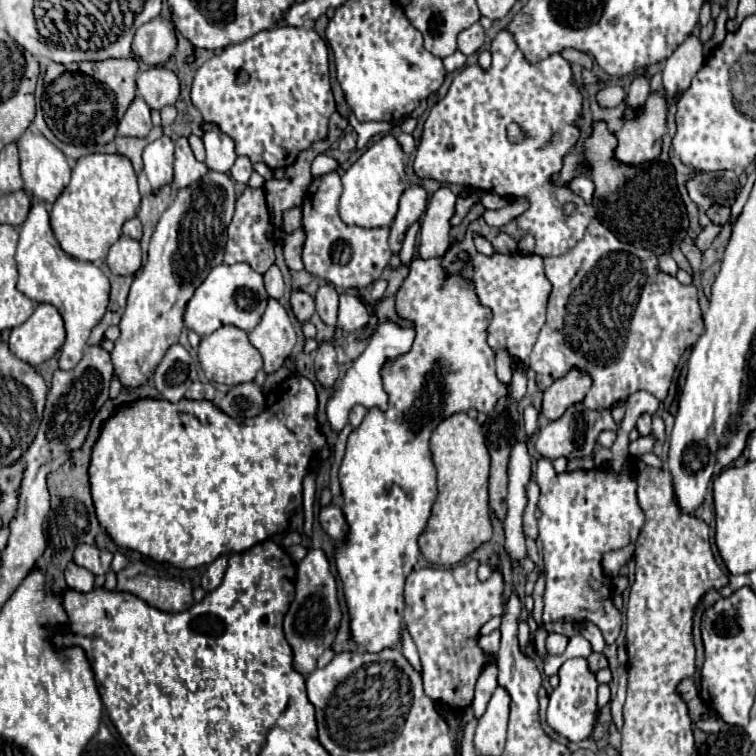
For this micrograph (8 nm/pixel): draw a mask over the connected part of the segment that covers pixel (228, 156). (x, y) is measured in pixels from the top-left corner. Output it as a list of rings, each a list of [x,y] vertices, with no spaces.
[[[204,124],[204,146],[206,146],[206,164],[210,170],[228,174],[236,154],[234,154],[234,142],[232,138],[224,136],[218,128],[212,128],[210,124]]]

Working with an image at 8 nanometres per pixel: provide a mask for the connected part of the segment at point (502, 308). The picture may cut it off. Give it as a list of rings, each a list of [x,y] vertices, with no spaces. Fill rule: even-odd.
[[[498,254],[474,256],[474,292],[482,306],[490,308],[492,320],[488,324],[488,346],[510,354],[512,370],[528,370],[528,356],[536,338],[546,324],[546,306],[552,284],[544,274],[544,260],[538,254]]]

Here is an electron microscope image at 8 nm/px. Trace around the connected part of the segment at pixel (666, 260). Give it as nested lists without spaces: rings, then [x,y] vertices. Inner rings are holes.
[[[662,254],[662,256],[658,258],[658,262],[660,262],[660,270],[662,270],[662,272],[666,272],[666,274],[670,274],[670,276],[676,276],[678,266],[676,266],[676,262],[674,262],[674,258],[672,258],[670,254]]]

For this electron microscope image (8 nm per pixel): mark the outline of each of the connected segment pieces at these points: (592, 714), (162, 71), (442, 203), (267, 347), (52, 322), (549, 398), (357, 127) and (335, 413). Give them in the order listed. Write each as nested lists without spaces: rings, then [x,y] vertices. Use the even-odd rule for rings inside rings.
[[[570,658],[562,664],[560,686],[550,694],[546,720],[554,732],[568,738],[570,742],[586,740],[596,726],[596,678],[588,670],[586,658]]]
[[[162,66],[138,72],[136,84],[138,84],[138,94],[146,100],[146,104],[152,110],[162,110],[164,106],[176,104],[180,94],[180,82],[176,74]]]
[[[442,186],[438,192],[432,194],[420,230],[420,258],[438,258],[450,248],[450,218],[454,214],[454,204],[456,194],[448,186]]]
[[[268,300],[268,308],[260,324],[248,334],[252,346],[260,352],[264,360],[264,372],[272,374],[284,366],[286,356],[296,344],[296,332],[288,318],[288,312],[278,304],[278,300]]]
[[[38,304],[34,314],[10,332],[10,352],[32,366],[52,358],[64,344],[64,322],[52,304]]]
[[[572,368],[566,376],[556,380],[546,392],[542,402],[542,414],[548,420],[560,418],[568,406],[582,402],[592,386],[592,378],[580,368]]]
[[[353,113],[349,115],[348,121],[357,134],[357,149],[365,148],[374,135],[387,134],[393,127],[387,122],[359,122]]]
[[[382,320],[376,326],[374,334],[368,340],[366,350],[346,370],[346,374],[336,384],[334,394],[330,396],[330,400],[326,404],[326,416],[328,416],[328,422],[330,422],[332,430],[342,430],[348,424],[348,412],[356,404],[362,404],[366,408],[378,408],[382,412],[388,408],[388,394],[386,394],[384,384],[382,384],[382,368],[388,360],[394,362],[402,354],[410,352],[412,344],[414,344],[414,338],[416,338],[416,330],[412,326],[400,326],[400,324],[390,322],[390,320]]]

